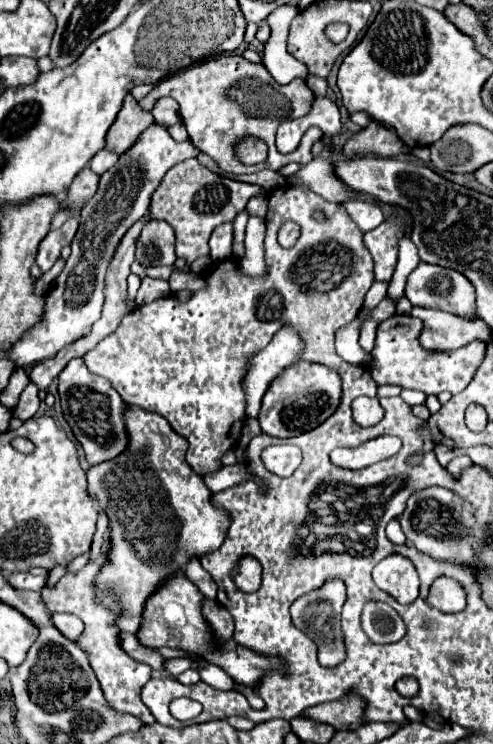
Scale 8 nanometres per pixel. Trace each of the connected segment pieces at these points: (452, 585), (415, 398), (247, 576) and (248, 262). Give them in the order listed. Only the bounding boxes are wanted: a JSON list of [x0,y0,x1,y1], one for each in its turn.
[[426,577,466,613],[400,389,426,405],[232,557,262,593],[240,215,266,277]]

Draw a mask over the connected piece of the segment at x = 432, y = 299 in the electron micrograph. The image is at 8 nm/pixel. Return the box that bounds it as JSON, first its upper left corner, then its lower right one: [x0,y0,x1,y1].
[406,263,476,319]

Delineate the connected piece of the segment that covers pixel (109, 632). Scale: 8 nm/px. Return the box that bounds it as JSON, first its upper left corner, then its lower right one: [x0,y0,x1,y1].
[42,533,156,725]

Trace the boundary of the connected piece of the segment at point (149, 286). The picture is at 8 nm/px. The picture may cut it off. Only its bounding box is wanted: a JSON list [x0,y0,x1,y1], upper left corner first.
[138,279,170,305]

